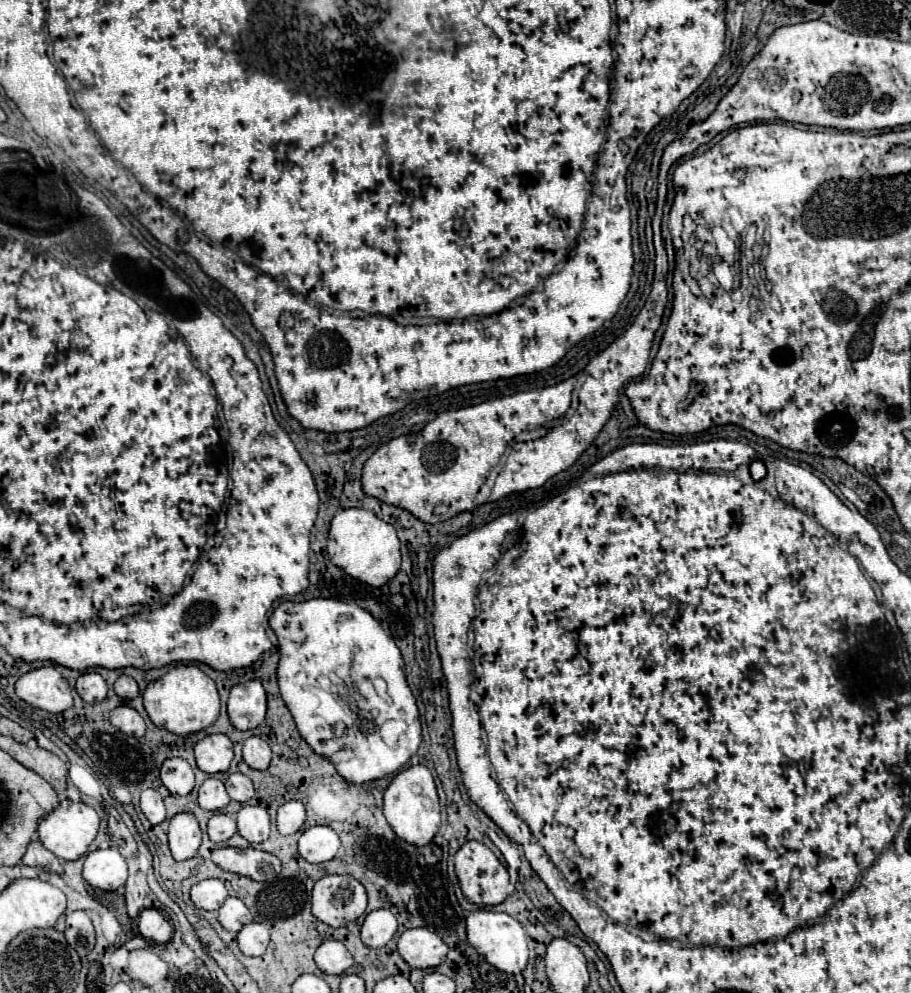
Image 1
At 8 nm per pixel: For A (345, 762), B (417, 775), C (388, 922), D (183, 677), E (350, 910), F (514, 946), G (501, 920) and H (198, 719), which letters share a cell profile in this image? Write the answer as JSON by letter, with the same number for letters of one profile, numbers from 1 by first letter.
{"A":1,"B":2,"C":3,"D":4,"E":5,"F":6,"G":6,"H":4}

